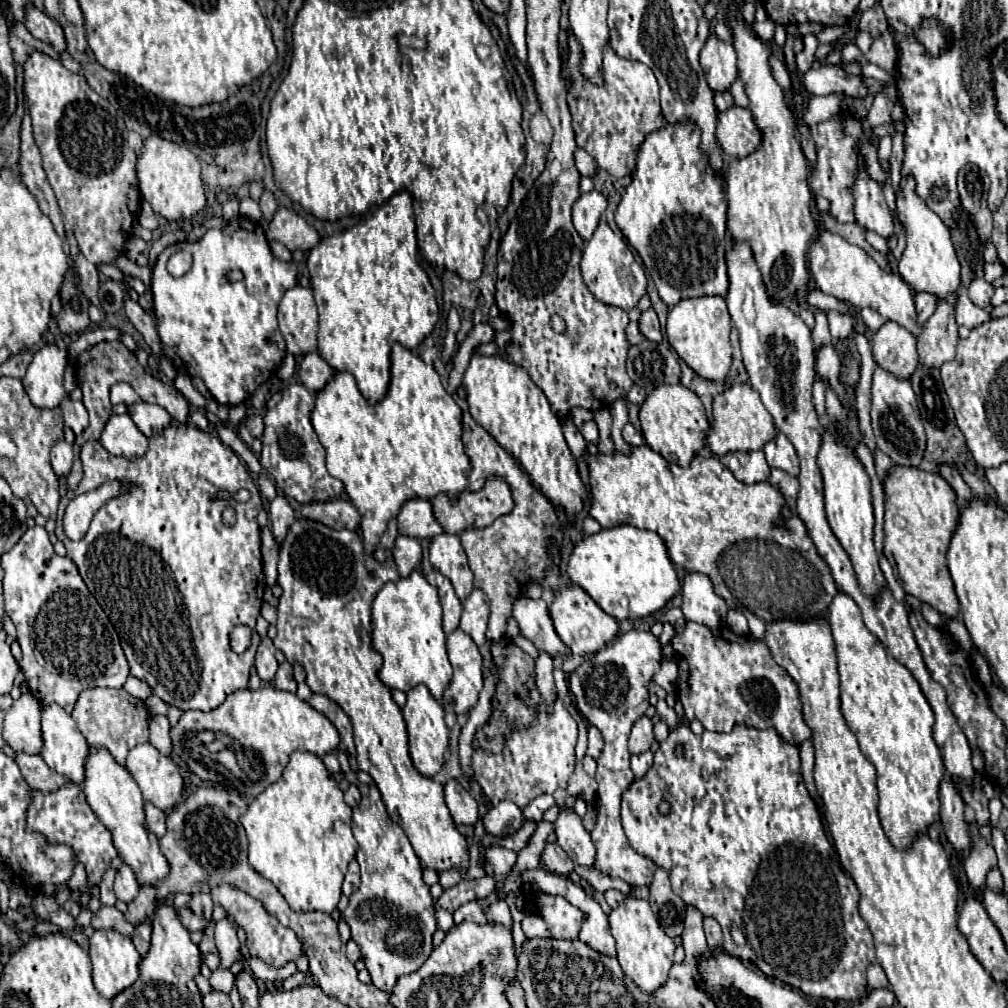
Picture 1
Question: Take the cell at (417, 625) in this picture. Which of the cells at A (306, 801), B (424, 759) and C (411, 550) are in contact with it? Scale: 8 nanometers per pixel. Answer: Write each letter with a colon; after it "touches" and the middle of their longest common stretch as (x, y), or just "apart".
A: apart
B: touches (427, 690)
C: touches (411, 573)

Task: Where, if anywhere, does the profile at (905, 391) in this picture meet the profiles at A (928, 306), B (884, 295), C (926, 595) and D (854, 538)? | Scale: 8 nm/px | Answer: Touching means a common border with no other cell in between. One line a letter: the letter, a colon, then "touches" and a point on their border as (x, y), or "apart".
A: apart
B: apart
C: touches (905, 465)
D: apart

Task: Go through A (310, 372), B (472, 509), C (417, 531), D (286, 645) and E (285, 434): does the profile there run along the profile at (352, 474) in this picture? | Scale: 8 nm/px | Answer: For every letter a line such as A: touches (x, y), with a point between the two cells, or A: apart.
A: touches (326, 384)
B: touches (448, 496)
C: touches (408, 500)
D: touches (363, 543)
E: touches (323, 447)

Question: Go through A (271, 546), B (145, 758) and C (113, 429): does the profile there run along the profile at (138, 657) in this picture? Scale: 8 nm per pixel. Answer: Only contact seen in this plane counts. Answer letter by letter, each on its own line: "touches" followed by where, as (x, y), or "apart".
A: touches (261, 558)
B: apart
C: touches (124, 456)

